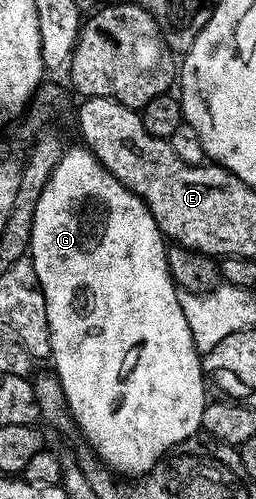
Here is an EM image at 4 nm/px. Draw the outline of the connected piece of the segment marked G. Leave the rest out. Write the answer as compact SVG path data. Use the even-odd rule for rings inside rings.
M84 145L77 146L71 146L56 165L56 169L52 169L50 180L40 193L40 201L36 201L36 217L32 217L32 237L28 258L36 269L36 277L44 293L44 301L48 309L52 370L64 389L66 406L73 419L73 426L77 430L82 430L82 435L86 438L83 440L111 471L122 477L141 477L147 475L170 452L171 447L180 445L186 439L195 438L202 431L202 418L208 402L206 396L208 384L206 376L202 373L202 355L192 341L192 329L188 329L184 309L180 309L179 288L168 269L167 240L156 225L148 205L144 205L139 195L129 191L120 181L116 181L116 177L108 173L105 165L88 148Z

